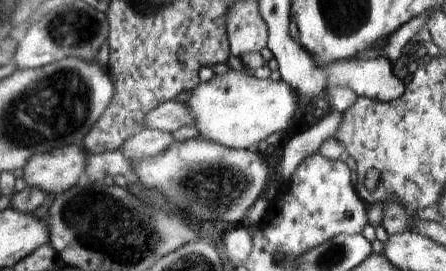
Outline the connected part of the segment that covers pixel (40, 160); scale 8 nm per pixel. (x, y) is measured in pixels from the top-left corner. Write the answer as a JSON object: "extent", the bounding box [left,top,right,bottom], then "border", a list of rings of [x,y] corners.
{"extent":[23,145,87,195],"border":[[[77,145],[39,152],[26,163],[23,178],[29,186],[49,195],[62,195],[78,184],[79,176],[85,171],[86,154],[87,151]]]}

